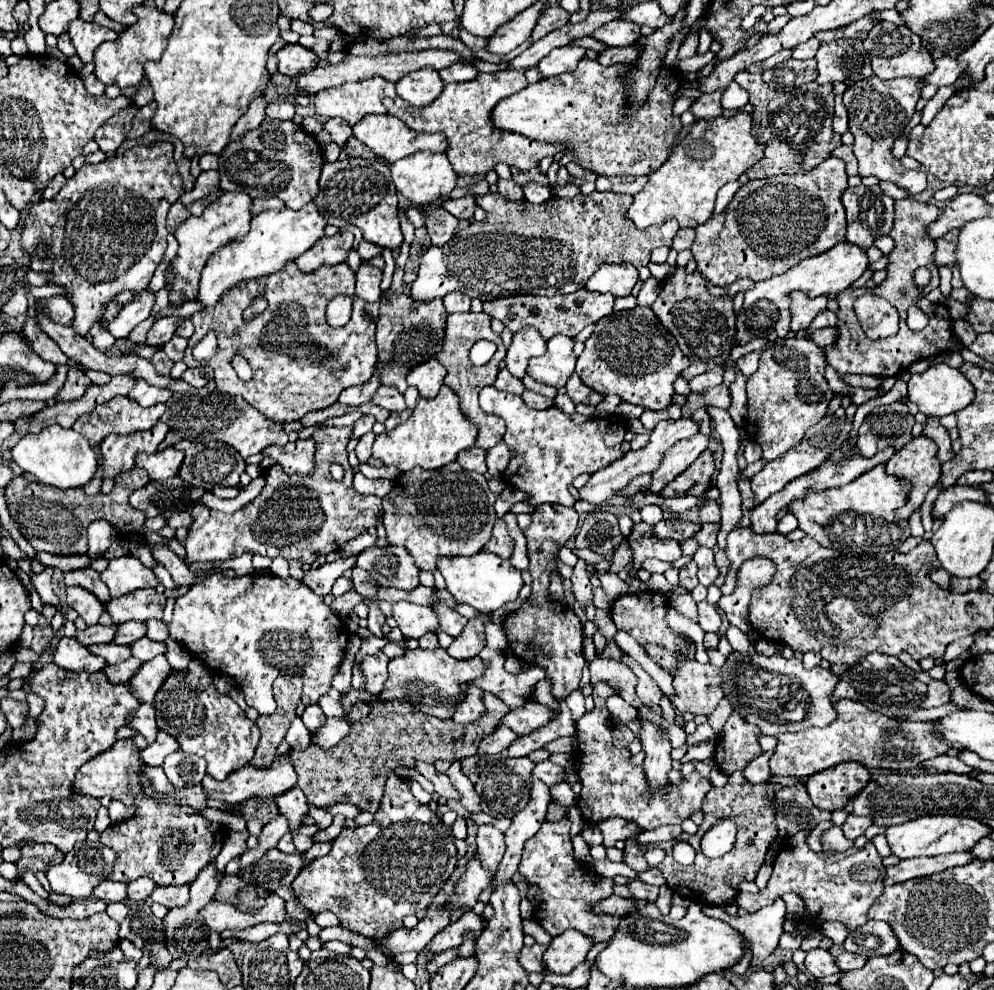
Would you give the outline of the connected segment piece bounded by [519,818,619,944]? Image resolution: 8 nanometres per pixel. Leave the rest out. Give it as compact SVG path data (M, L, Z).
M567 818L559 822L545 822L539 832L525 842L519 872L525 876L527 882L535 882L543 890L541 904L535 910L535 918L543 926L543 930L547 930L551 936L559 936L567 928L573 928L589 936L593 944L607 942L613 936L619 918L607 914L593 914L589 912L589 904L611 896L613 880L595 874L595 870L591 870L587 864L581 864L573 858L569 826L571 822Z

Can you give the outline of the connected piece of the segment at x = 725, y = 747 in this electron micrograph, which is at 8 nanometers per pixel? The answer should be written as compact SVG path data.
M733 712L723 726L723 734L715 750L717 766L725 774L743 770L747 762L751 762L763 752L761 746L757 744L757 734L759 734L757 726L745 724L743 718L737 712Z

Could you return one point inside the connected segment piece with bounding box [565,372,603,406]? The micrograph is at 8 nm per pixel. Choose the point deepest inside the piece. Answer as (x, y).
(576, 390)

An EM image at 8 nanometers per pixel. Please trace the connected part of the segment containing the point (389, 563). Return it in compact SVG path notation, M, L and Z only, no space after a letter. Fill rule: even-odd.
M401 546L365 548L357 556L357 566L367 570L375 582L401 590L413 590L419 584L419 568L413 556Z

